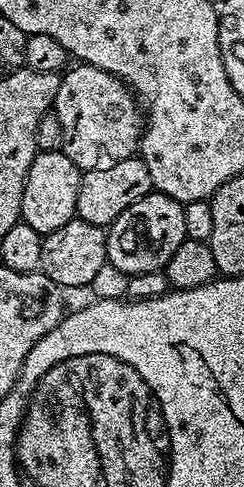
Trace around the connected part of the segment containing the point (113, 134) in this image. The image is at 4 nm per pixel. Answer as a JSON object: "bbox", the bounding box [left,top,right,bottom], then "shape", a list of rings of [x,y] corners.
{"bbox":[52,65,143,171],"shape":[[[73,65],[61,75],[59,93],[55,97],[52,111],[59,117],[63,128],[63,145],[61,152],[82,171],[94,171],[102,166],[101,155],[106,155],[106,160],[131,159],[138,154],[141,146],[141,132],[143,130],[143,112],[133,94],[120,79],[103,69],[95,69],[84,65]]]}

